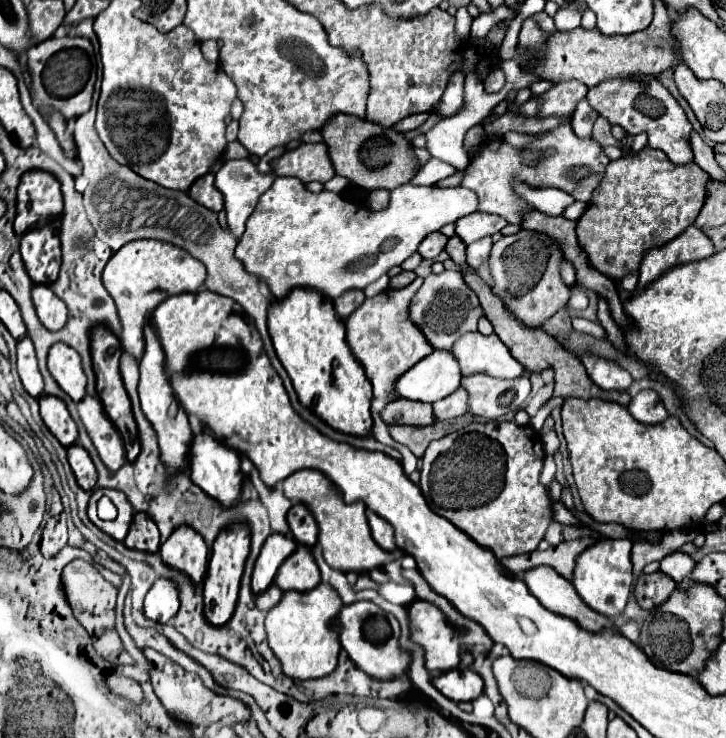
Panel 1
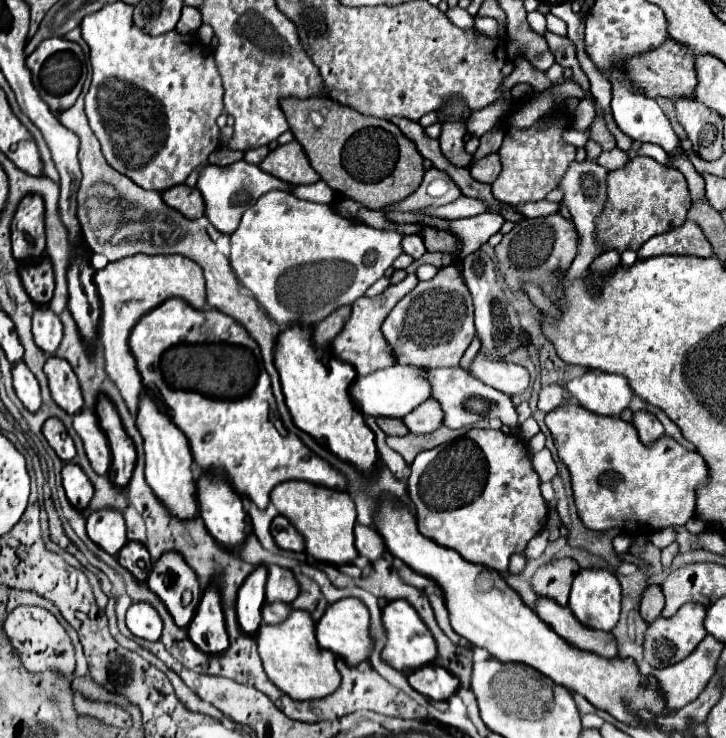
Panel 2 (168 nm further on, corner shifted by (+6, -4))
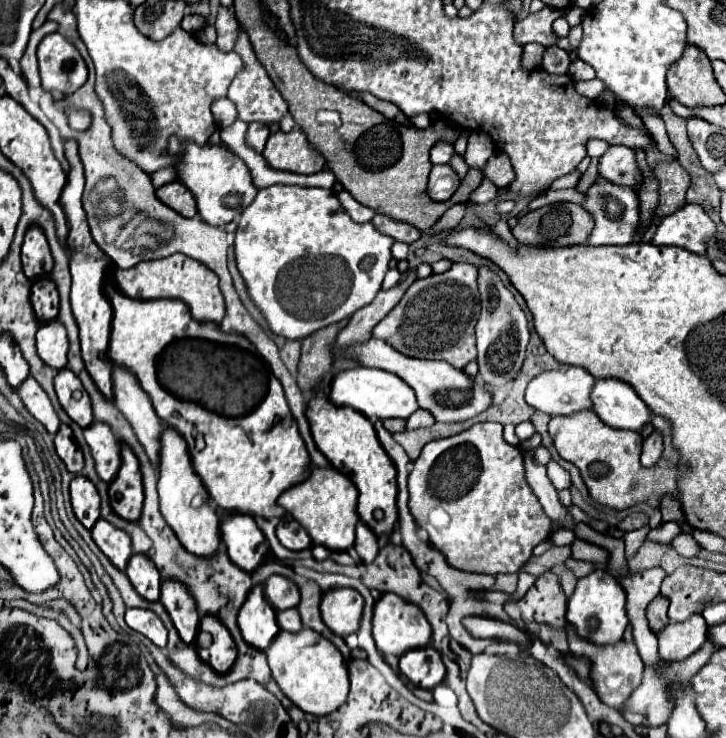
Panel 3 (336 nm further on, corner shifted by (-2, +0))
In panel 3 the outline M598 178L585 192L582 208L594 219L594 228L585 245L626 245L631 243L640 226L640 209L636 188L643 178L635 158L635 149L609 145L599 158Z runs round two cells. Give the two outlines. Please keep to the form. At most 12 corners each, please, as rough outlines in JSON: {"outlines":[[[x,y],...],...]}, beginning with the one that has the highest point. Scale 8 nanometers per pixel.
{"outlines":[[[609,145],[598,172],[613,184],[636,189],[643,178],[635,149]],[[599,175],[582,208],[585,245],[626,245],[640,226],[636,189]]]}

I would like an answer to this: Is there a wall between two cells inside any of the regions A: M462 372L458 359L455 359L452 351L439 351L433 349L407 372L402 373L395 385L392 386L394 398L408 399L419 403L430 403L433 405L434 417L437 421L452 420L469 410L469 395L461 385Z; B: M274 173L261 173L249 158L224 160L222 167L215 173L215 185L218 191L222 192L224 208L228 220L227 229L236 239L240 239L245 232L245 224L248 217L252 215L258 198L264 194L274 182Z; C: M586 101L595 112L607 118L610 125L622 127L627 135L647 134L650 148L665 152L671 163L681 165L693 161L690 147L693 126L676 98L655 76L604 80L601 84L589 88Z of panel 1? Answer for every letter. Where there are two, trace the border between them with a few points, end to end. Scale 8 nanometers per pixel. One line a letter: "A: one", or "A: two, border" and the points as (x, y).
A: two, border (461, 385), (446, 395), (432, 404)
B: one
C: one

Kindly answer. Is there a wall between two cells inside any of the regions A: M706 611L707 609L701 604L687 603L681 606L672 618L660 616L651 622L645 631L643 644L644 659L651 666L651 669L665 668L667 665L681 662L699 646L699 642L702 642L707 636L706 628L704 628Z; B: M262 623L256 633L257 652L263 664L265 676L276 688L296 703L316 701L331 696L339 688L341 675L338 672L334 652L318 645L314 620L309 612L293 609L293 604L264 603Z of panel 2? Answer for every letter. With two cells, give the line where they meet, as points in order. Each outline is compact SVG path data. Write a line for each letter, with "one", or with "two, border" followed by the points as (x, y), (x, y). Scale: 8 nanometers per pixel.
A: one
B: two, border (293, 609), (277, 624), (261, 625)

